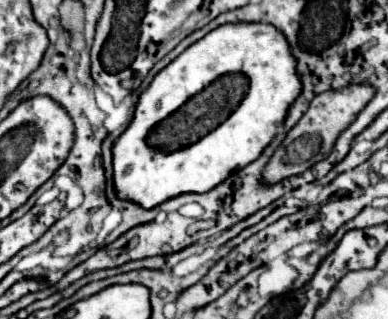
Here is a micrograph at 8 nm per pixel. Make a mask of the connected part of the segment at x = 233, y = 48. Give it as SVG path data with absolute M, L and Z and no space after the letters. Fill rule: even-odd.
M224 24L212 30L154 76L138 98L130 126L112 144L112 176L118 198L150 210L180 194L210 192L232 172L242 170L262 154L276 136L276 124L284 122L286 110L300 94L300 88L290 46L272 24ZM224 74L242 74L248 80L248 88L238 90L234 96L224 94L224 108L218 108L218 104L210 110L208 106L184 108L192 96ZM250 96L254 104L246 104L244 114L242 104ZM262 102L268 102L270 116L276 114L276 124L256 120L256 116L264 116L266 106Z

